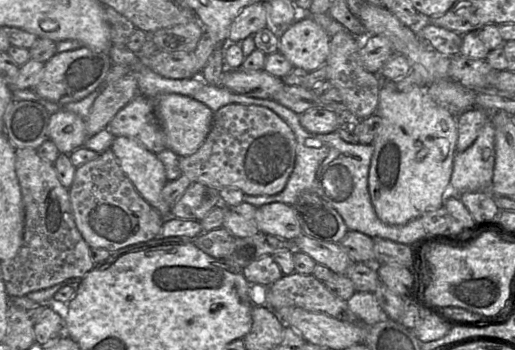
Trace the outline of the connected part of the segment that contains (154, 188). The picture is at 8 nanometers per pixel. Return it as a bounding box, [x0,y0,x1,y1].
[111,136,172,219]

